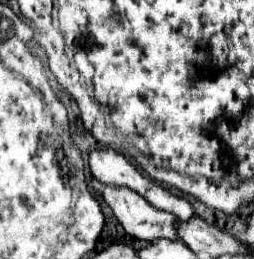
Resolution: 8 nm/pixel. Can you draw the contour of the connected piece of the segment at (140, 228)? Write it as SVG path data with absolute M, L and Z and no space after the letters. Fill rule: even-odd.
M93 179L93 187L103 195L107 205L113 209L115 217L123 225L123 229L141 241L157 241L157 239L179 239L175 231L175 215L167 211L159 211L151 207L141 195L129 191L127 187L107 187Z

